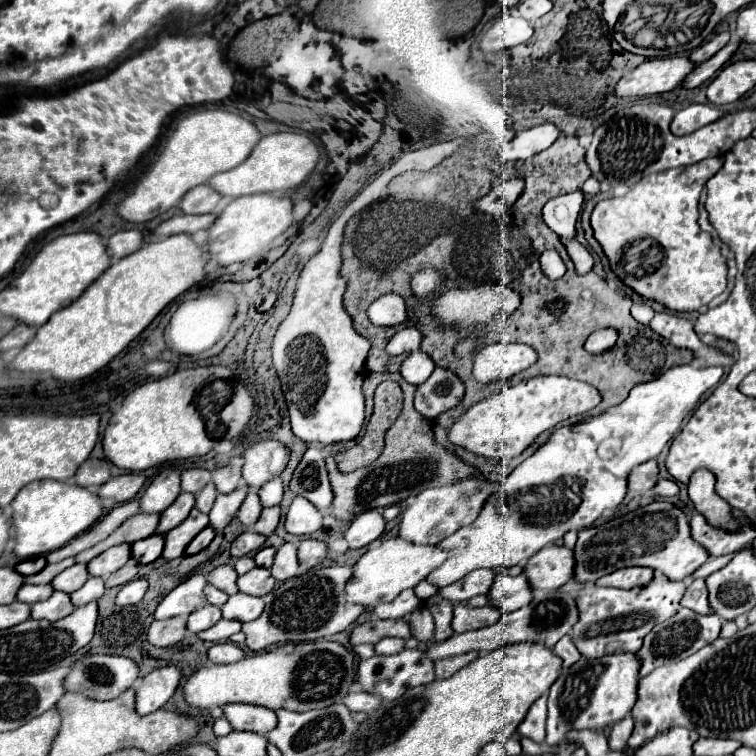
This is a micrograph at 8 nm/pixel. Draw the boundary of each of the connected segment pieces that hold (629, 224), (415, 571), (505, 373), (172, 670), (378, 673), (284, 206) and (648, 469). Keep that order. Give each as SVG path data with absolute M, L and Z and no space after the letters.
M707 157L697 165L651 173L649 177L643 177L631 193L627 193L625 197L599 201L591 213L591 227L595 231L595 239L601 243L617 277L623 279L625 285L635 289L645 299L657 299L671 311L697 311L713 297L723 293L727 287L727 261L721 255L719 247L713 243L713 237L697 223L701 191L707 179L721 169L723 161L725 157Z
M393 537L381 541L373 549L367 549L365 555L355 563L353 577L345 585L345 595L349 603L373 607L377 603L393 601L401 591L413 589L419 581L423 581L435 567L439 567L447 559L447 553L437 553L437 547L431 545L415 545L403 541L401 537Z
M493 343L485 345L475 353L473 359L473 375L479 383L493 383L493 381L505 381L513 375L521 373L523 369L531 367L537 361L535 353L515 353L519 345L513 343Z
M175 665L159 667L141 679L137 687L137 713L149 715L161 709L175 693L181 681L181 669Z
M403 649L401 653L395 655L373 655L371 659L365 659L359 663L357 667L357 681L361 683L363 691L367 693L375 693L379 697L383 697L383 701L393 701L397 697L401 697L407 687L417 687L417 685L429 685L435 681L435 673L433 673L433 661L425 657L425 653L421 649Z
M271 193L243 195L231 201L209 227L209 253L221 265L247 261L263 253L271 243L281 237L293 225L293 201L291 197L275 197Z
M651 459L647 463L641 463L637 469L633 469L633 473L629 473L629 485L627 491L631 495L645 495L653 489L653 485L657 483L657 461Z

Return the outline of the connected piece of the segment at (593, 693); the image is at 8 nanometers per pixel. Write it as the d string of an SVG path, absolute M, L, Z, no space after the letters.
M635 653L605 655L597 659L579 659L569 669L563 669L549 693L547 743L559 745L569 731L603 729L627 717L637 701L637 671L641 663Z

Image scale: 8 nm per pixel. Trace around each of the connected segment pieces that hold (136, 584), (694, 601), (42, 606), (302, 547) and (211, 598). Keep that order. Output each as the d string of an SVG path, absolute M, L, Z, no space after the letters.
M135 579L135 581L129 581L127 585L121 587L121 591L117 593L115 597L115 605L119 607L125 607L125 605L135 605L143 599L147 591L147 581L145 579Z
M695 579L687 589L685 589L685 597L681 599L681 607L689 607L697 613L711 613L709 601L707 601L707 589L705 589L705 579Z
M55 591L49 599L39 601L31 607L31 619L47 619L47 621L57 621L61 617L67 617L73 611L73 603L67 593Z
M305 539L299 543L299 565L309 571L327 559L327 545L317 539Z
M207 583L205 585L205 597L207 597L207 601L211 603L211 605L217 605L217 607L223 607L225 605L225 601L229 599L223 591L219 591L217 587L213 587L211 583Z

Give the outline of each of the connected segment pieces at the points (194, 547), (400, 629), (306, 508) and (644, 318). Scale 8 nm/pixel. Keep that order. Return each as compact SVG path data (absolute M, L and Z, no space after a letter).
M205 527L189 545L187 545L187 549L185 549L185 555L195 555L195 553L199 553L199 551L203 551L211 541L213 541L213 537L215 537L215 531L211 529L211 527Z
M397 619L397 621L369 621L369 623L363 623L363 625L357 625L351 633L351 643L353 645L359 645L359 643L377 643L385 637L401 637L401 639L409 639L413 637L413 631L411 631L411 625L403 619Z
M295 497L285 519L285 529L291 535L309 535L321 529L321 513L319 509L305 501L305 497Z
M645 303L634 304L631 308L631 314L636 321L648 326L654 316L654 311Z

